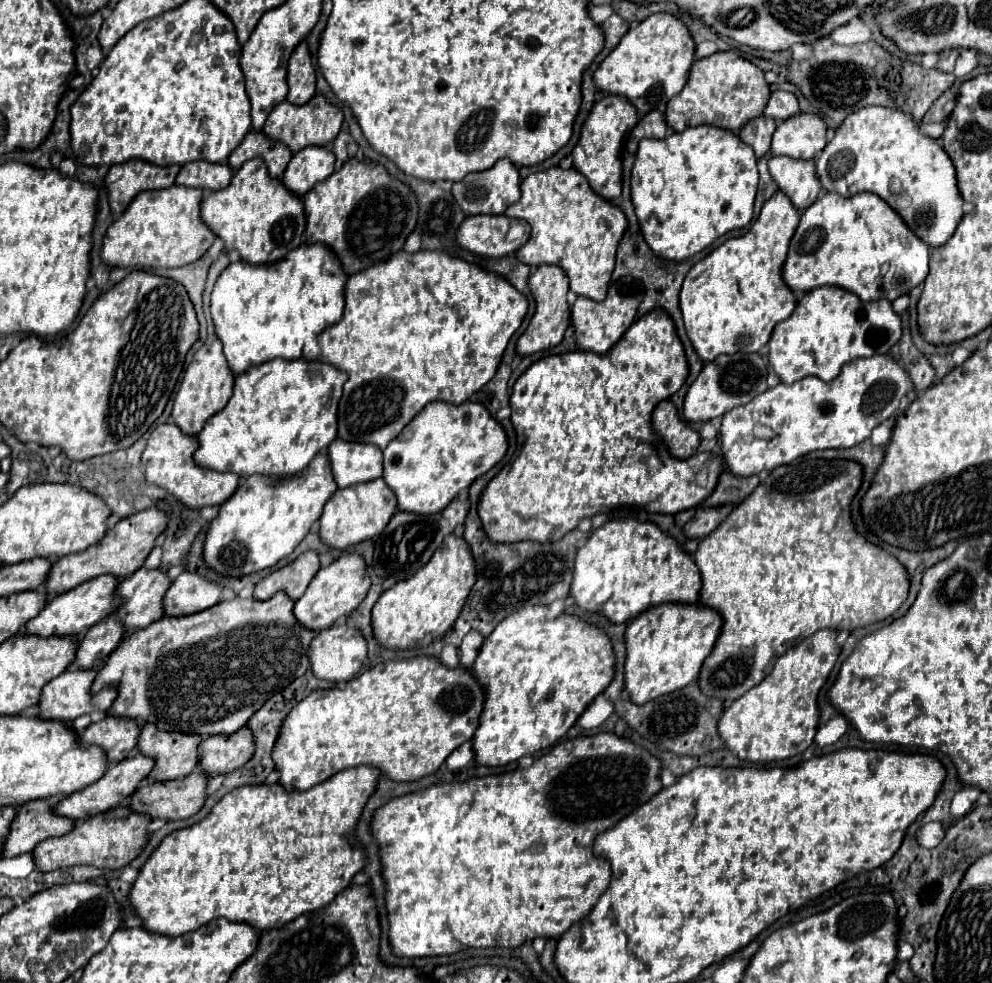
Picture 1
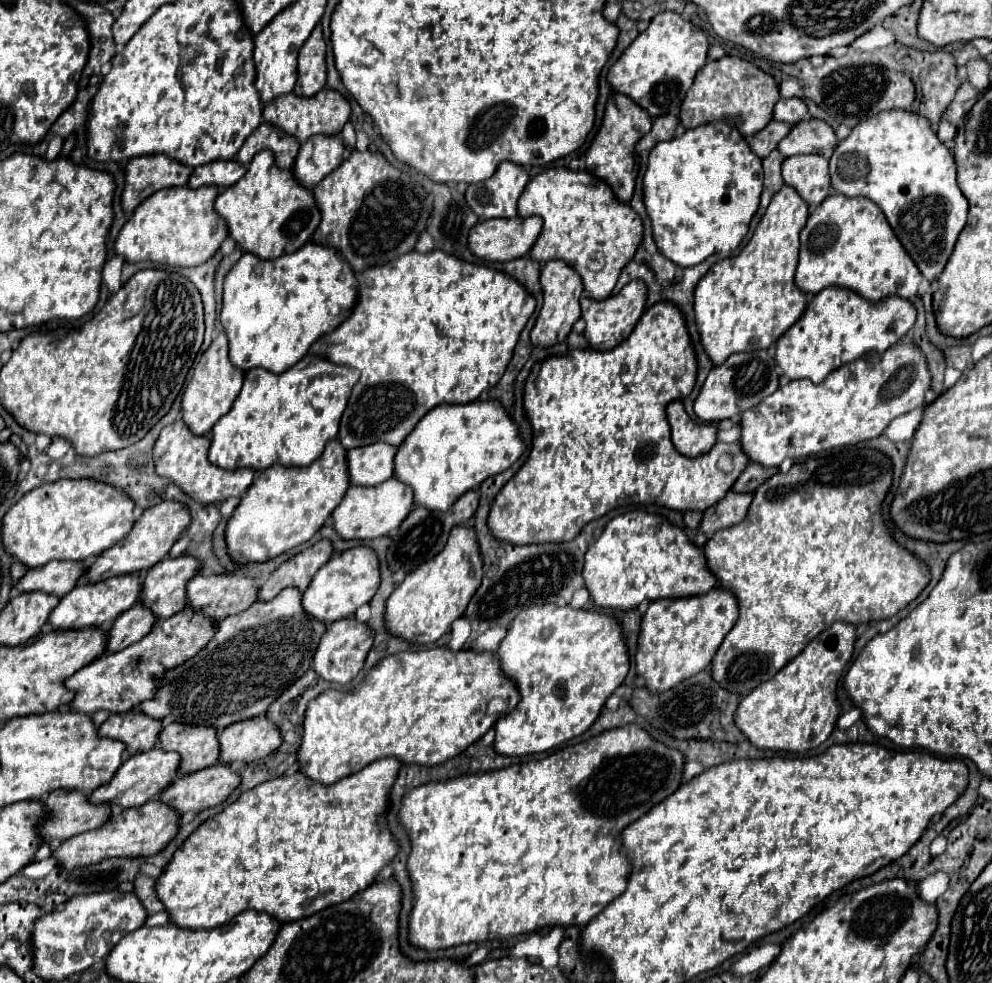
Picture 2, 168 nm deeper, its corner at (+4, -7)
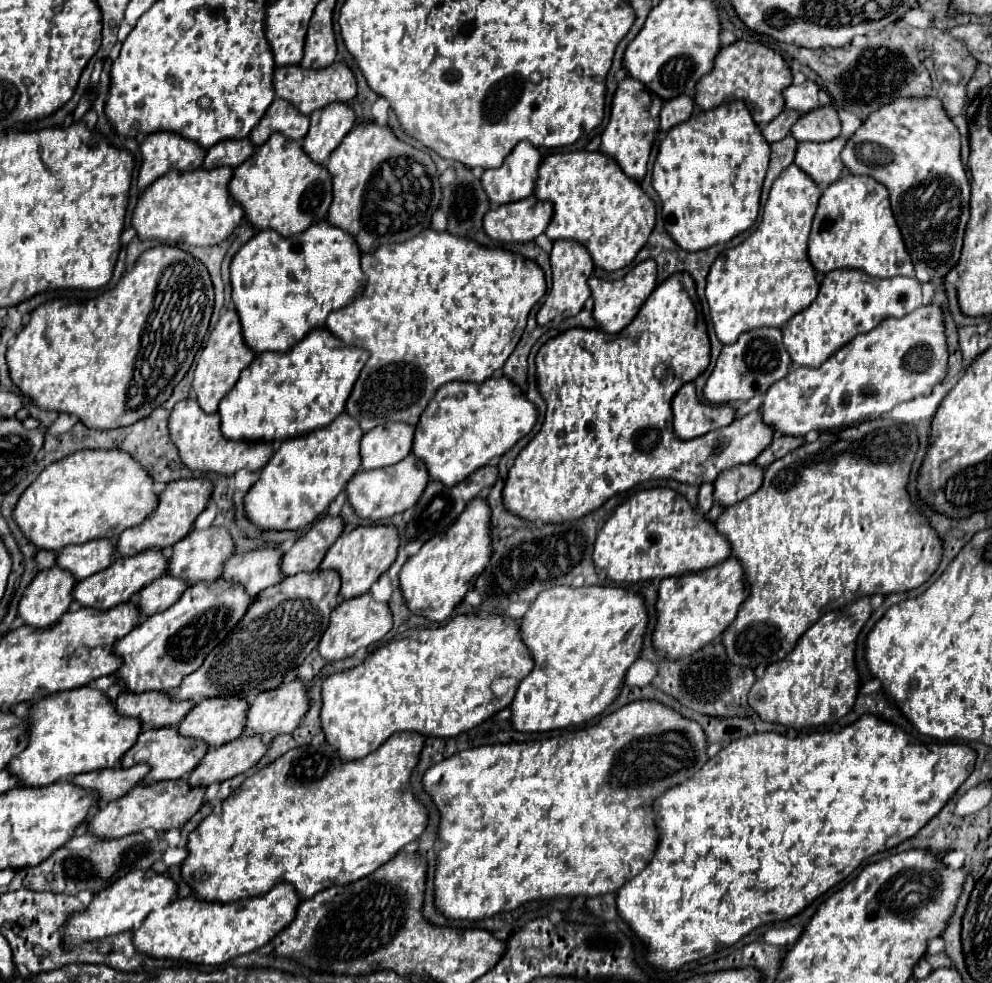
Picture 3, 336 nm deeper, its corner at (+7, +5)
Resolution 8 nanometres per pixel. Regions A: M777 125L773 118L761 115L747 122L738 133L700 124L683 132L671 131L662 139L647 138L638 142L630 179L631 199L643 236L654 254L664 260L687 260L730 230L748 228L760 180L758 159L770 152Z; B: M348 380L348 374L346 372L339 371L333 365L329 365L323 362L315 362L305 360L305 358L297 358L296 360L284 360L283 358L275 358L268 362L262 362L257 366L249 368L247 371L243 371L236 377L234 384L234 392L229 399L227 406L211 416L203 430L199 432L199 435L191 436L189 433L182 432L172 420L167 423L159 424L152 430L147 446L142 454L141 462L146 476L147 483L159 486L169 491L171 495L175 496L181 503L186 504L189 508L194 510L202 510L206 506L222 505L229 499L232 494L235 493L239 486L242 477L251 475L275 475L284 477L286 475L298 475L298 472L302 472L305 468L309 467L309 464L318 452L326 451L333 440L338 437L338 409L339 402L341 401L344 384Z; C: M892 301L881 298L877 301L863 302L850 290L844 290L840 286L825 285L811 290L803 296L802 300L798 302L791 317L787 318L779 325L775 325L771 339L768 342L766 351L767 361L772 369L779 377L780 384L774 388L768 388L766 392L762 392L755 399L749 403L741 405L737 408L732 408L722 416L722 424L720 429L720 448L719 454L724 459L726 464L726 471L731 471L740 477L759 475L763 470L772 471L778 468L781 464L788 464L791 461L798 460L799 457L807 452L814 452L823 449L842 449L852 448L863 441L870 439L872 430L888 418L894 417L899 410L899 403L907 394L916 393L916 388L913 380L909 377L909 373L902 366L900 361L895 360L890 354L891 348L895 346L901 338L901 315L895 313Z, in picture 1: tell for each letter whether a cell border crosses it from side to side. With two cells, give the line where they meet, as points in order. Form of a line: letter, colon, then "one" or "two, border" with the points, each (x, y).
A: two, border (738, 133), (738, 136), (752, 149), (757, 159)
B: two, border (197, 435), (199, 446), (193, 458), (198, 463), (210, 469), (234, 472), (241, 477)
C: two, border (889, 352), (875, 353), (848, 361), (829, 381), (807, 375), (794, 382), (780, 382)

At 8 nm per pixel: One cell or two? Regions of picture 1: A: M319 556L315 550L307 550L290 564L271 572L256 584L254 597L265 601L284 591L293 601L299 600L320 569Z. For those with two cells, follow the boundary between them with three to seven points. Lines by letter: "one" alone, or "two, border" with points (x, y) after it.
A: one

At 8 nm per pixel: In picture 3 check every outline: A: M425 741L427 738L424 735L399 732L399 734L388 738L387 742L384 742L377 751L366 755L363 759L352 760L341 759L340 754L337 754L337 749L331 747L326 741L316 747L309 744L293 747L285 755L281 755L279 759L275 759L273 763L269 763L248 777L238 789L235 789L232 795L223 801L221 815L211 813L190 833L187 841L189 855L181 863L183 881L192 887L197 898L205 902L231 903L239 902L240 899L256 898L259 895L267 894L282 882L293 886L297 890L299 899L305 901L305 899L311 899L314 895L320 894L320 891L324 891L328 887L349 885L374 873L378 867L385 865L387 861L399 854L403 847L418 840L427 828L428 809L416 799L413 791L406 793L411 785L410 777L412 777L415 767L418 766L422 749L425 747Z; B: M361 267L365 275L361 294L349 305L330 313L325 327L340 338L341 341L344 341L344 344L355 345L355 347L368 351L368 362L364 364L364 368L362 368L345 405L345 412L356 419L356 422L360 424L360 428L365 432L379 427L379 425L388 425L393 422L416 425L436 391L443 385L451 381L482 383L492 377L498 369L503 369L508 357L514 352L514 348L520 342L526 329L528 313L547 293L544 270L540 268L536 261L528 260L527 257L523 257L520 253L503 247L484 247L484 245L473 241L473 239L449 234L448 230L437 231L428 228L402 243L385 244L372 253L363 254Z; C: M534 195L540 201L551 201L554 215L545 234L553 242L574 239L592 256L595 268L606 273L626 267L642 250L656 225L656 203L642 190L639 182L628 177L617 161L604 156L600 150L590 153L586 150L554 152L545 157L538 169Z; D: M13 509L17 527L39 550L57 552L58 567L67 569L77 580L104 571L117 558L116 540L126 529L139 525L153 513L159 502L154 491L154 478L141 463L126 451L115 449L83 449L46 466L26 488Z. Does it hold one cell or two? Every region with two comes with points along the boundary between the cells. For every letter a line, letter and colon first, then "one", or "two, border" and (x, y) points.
A: one
B: one
C: one
D: two, border (115, 541), (105, 537), (94, 538), (79, 544), (68, 544), (57, 552)

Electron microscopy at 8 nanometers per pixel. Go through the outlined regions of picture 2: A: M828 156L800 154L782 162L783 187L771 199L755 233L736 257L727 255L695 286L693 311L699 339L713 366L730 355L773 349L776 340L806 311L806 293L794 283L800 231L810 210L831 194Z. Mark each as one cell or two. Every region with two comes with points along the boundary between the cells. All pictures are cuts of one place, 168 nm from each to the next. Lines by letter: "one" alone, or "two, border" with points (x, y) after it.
A: two, border (784, 185), (788, 184), (810, 209)

